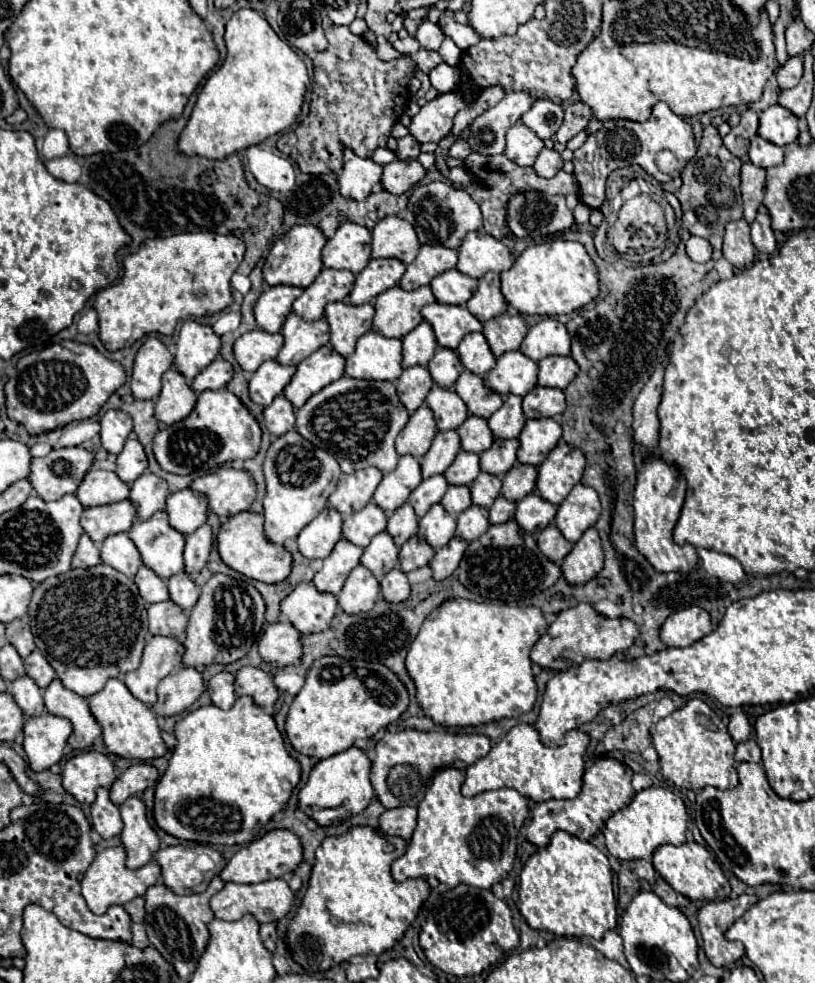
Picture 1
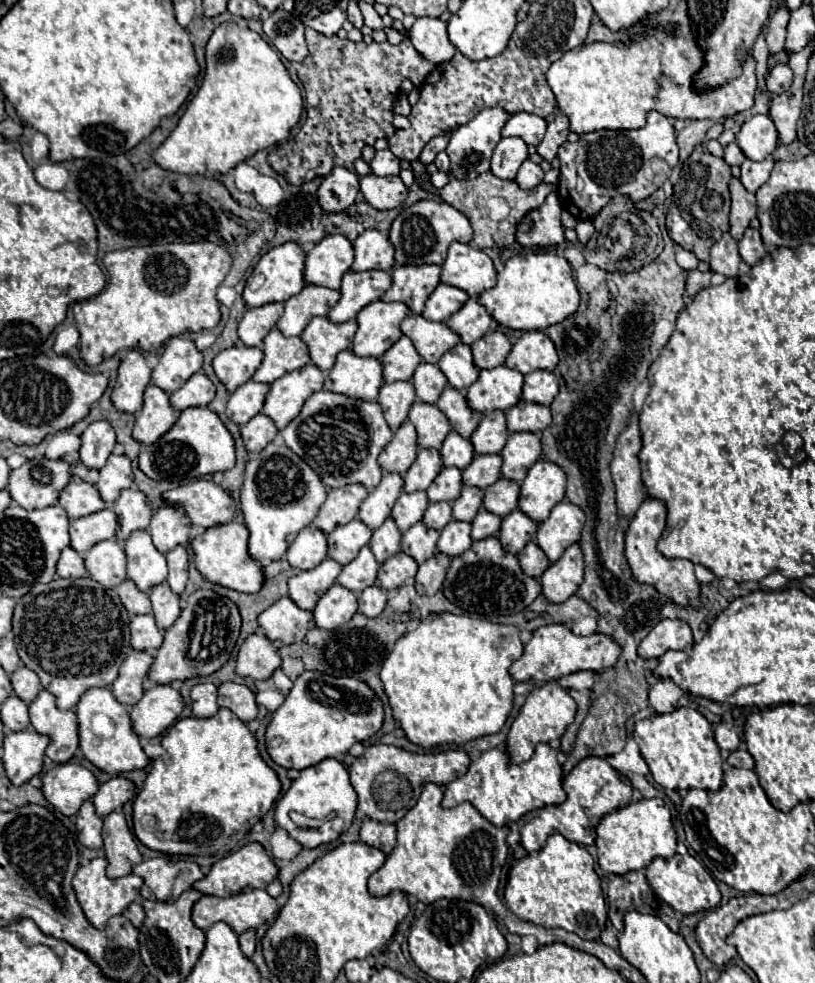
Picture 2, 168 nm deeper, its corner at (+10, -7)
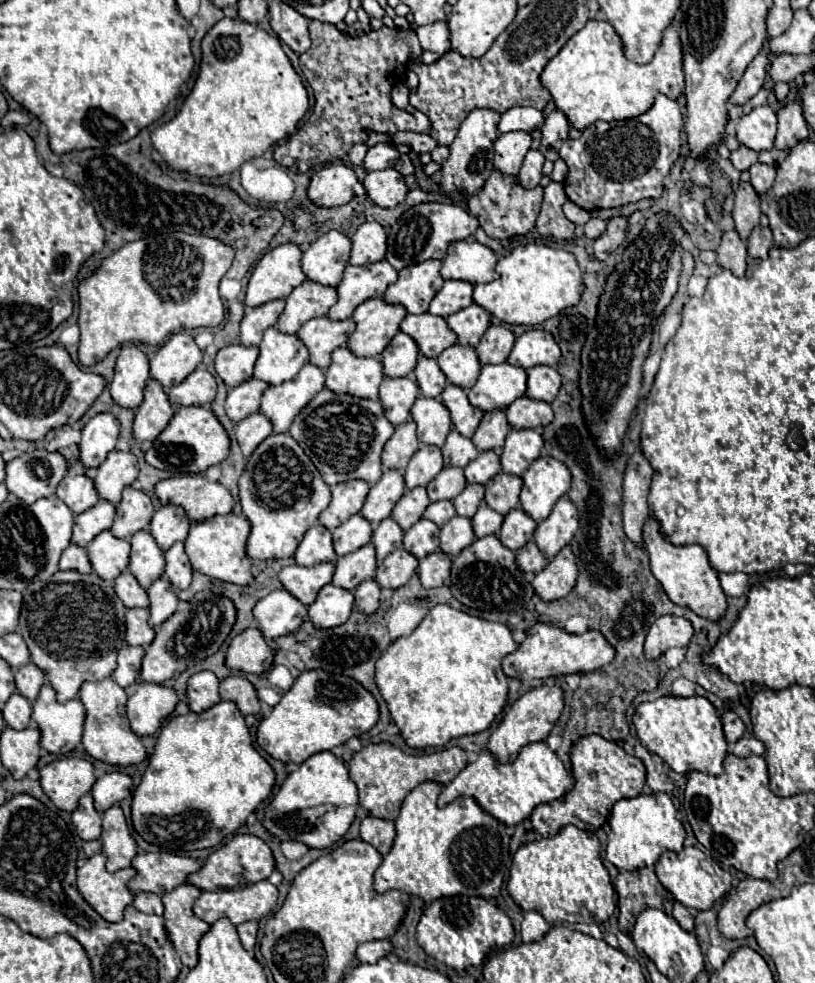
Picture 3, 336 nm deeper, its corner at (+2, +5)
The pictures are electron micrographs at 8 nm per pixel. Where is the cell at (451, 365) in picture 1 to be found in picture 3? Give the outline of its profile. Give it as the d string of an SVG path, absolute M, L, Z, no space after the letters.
M423 355L419 357L417 367L415 367L415 379L425 397L439 397L443 389L447 387L447 379L441 373L437 361Z

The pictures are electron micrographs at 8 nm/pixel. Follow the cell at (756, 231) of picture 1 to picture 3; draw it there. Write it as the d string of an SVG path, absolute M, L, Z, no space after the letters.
M755 227L751 237L749 237L749 243L747 243L747 251L751 257L757 257L757 259L765 259L767 257L767 251L773 247L773 235L771 235L771 229L769 227Z

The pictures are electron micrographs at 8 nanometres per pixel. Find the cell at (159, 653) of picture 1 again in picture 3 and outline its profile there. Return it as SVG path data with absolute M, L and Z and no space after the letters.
M125 645L119 655L117 655L117 669L113 671L113 679L117 685L127 687L139 679L139 669L141 669L141 659L143 659L143 649L141 647L131 647Z

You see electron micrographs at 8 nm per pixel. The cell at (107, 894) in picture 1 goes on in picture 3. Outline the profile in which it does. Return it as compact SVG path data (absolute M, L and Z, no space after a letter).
M97 853L83 867L77 869L77 889L81 897L109 923L123 919L123 911L133 901L127 889L129 879L135 875L133 867L109 873L105 869L105 855Z

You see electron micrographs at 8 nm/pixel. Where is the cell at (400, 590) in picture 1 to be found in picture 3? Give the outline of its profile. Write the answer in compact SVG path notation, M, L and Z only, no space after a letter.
M367 579L353 591L353 595L355 595L355 609L357 611L373 613L379 607L381 587L373 579Z

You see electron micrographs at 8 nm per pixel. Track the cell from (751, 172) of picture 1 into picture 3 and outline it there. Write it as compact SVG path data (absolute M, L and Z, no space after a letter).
M741 183L737 189L735 197L735 207L733 207L733 221L739 237L747 243L749 233L755 225L759 225L761 217L761 207L759 207L759 195L755 193L751 183Z

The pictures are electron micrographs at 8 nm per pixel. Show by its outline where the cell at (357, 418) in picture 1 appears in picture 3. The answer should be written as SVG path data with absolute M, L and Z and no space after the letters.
M323 389L301 409L289 433L303 447L327 485L337 485L351 479L363 479L369 485L375 485L383 473L381 451L393 435L393 425L385 419L379 401L339 395Z

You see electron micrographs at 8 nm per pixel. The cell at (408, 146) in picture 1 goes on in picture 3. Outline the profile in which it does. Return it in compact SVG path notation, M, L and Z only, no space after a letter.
M377 143L373 147L369 147L365 161L363 161L363 169L365 171L379 171L379 169L389 169L393 167L393 163L399 159L399 151L393 145L387 143Z

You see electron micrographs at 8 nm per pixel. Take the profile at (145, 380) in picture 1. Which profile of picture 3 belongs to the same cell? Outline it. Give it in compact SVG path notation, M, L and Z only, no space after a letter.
M135 345L123 347L115 363L113 381L109 385L113 401L129 409L139 407L143 401L143 389L147 379L149 379L149 361L145 353L139 351Z

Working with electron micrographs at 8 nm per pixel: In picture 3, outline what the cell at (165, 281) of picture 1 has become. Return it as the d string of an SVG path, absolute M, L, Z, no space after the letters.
M171 233L165 239L133 241L105 257L99 269L79 283L79 363L89 367L103 361L109 351L123 343L161 345L167 335L179 329L217 327L225 317L219 297L219 281L231 267L233 257L233 247L211 237L187 233Z

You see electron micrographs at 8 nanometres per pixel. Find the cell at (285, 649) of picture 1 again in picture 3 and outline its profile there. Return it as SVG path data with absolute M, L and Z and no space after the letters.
M249 627L237 637L233 637L225 653L225 665L229 669L237 669L243 673L261 675L271 667L273 657L275 657L275 651L263 639L261 631L255 627Z

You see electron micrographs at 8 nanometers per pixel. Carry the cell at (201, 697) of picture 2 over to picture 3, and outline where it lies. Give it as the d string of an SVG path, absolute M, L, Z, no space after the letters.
M199 671L189 677L187 683L189 709L193 713L203 713L221 701L219 697L219 679L211 671Z

